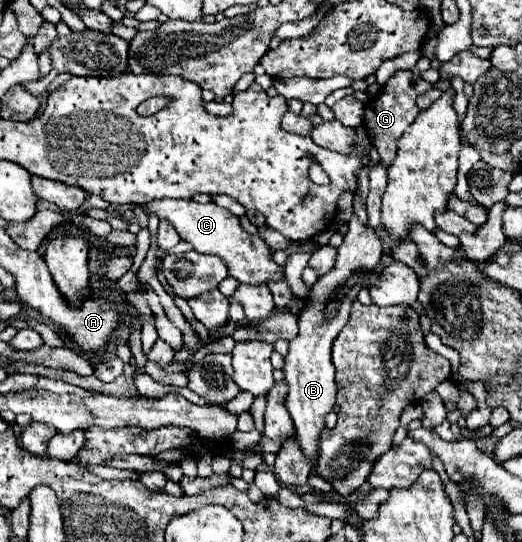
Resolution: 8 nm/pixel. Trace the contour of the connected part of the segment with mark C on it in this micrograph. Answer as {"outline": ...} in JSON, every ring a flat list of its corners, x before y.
{"outline":[[157,199,157,201,143,203,139,207,147,215,149,213,157,215,159,221,167,219,175,227,179,237,191,243,195,251,221,257,227,263,229,275,235,277,239,283,259,285,259,283,267,283,269,279,279,279,283,273,283,267,273,263,271,249,265,245,265,241,259,235,245,233,239,223,239,217,215,203,201,205,193,199]]}

